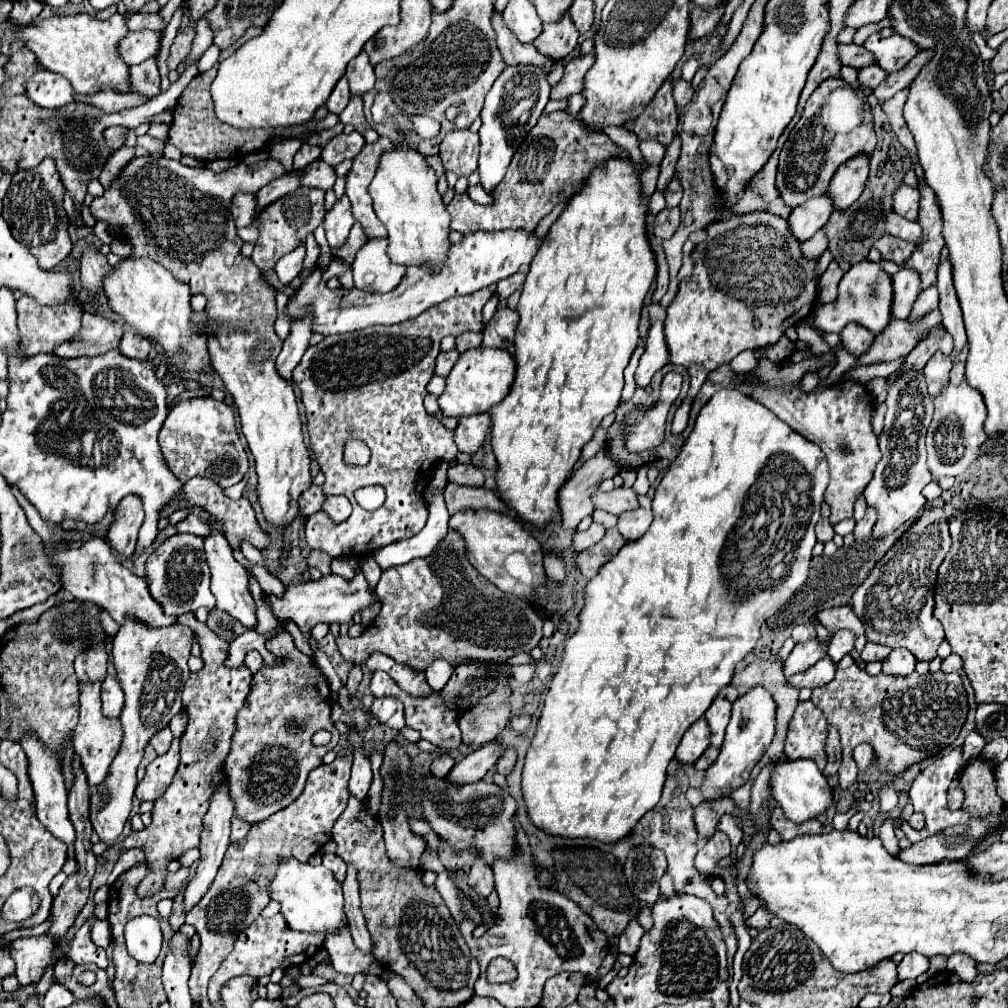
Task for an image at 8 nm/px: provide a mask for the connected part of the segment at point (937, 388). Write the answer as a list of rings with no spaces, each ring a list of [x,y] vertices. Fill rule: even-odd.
[[[935,352],[927,366],[923,368],[923,376],[929,388],[929,396],[935,398],[941,392],[941,386],[949,380],[949,370],[952,369],[953,360],[951,356],[945,356],[943,352]]]

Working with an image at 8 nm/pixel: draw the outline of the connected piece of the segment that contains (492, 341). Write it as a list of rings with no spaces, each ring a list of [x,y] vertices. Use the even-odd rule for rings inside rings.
[[[499,308],[495,316],[489,320],[487,328],[483,330],[483,346],[511,350],[517,322],[519,322],[519,314],[515,310]]]

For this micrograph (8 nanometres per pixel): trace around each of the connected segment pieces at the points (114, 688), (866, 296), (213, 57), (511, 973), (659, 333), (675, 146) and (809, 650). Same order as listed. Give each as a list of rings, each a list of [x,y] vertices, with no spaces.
[[[107,676],[103,680],[101,700],[103,700],[103,714],[107,714],[107,718],[119,718],[123,710],[123,694],[121,694],[121,686],[117,678]]]
[[[861,260],[859,264],[851,266],[849,272],[845,272],[843,280],[839,282],[839,296],[831,304],[819,304],[813,312],[813,324],[821,328],[823,333],[839,334],[849,322],[857,322],[861,326],[867,326],[871,332],[881,332],[889,322],[889,304],[893,300],[893,286],[891,276],[881,270],[879,264]]]
[[[213,44],[213,46],[209,46],[209,50],[199,58],[199,70],[201,72],[205,72],[205,70],[209,70],[215,62],[217,62],[217,58],[219,58],[219,48]]]
[[[498,957],[490,962],[486,977],[489,982],[511,982],[517,978],[517,970],[511,961]]]
[[[657,320],[651,324],[647,348],[639,360],[639,368],[635,372],[635,382],[639,388],[647,388],[653,374],[661,370],[667,364],[667,346],[665,346],[665,334],[663,334],[663,320]]]
[[[675,136],[673,142],[667,146],[663,162],[661,162],[661,174],[659,174],[659,180],[657,180],[657,190],[659,192],[663,192],[673,178],[673,170],[675,170],[677,158],[679,158],[679,150],[681,150],[681,138]]]
[[[811,640],[811,642],[805,642],[805,644],[795,644],[789,658],[783,662],[785,678],[807,670],[825,654],[827,654],[827,646],[821,646],[817,640]]]

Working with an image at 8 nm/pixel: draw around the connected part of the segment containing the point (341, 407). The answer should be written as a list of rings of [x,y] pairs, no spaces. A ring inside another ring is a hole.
[[[489,288],[479,290],[477,294],[471,294],[471,296],[465,296],[465,298],[447,298],[445,302],[441,302],[441,304],[437,304],[437,306],[425,310],[425,312],[419,314],[417,318],[407,320],[407,322],[401,322],[401,324],[397,324],[397,326],[373,326],[373,328],[365,328],[365,330],[359,330],[359,332],[353,332],[353,334],[327,336],[327,338],[323,338],[319,344],[307,348],[307,352],[305,352],[305,356],[303,356],[303,360],[301,360],[301,364],[299,364],[297,370],[293,372],[293,382],[299,384],[301,394],[303,394],[303,404],[305,404],[305,408],[307,408],[307,430],[309,430],[309,438],[311,438],[311,450],[315,452],[315,458],[317,458],[317,462],[319,462],[319,466],[321,466],[321,472],[325,474],[323,492],[325,492],[325,494],[343,494],[343,496],[347,496],[349,502],[353,504],[353,514],[351,514],[345,522],[339,524],[334,524],[323,511],[319,511],[308,517],[305,534],[307,534],[307,544],[309,544],[309,548],[313,548],[313,550],[315,550],[315,548],[317,548],[317,550],[323,550],[323,552],[327,552],[331,558],[339,558],[339,556],[369,556],[369,554],[377,552],[379,548],[383,548],[383,546],[387,546],[387,544],[393,544],[393,542],[399,542],[399,540],[405,540],[405,538],[415,536],[415,534],[425,526],[425,522],[427,522],[427,506],[425,506],[423,492],[425,492],[425,486],[429,484],[429,470],[431,470],[431,466],[435,466],[439,460],[453,460],[453,458],[457,456],[457,452],[459,452],[457,446],[455,446],[455,442],[453,442],[453,432],[449,432],[437,418],[433,418],[433,416],[429,416],[429,414],[425,412],[425,408],[423,408],[423,398],[427,396],[425,386],[427,386],[427,382],[429,382],[429,380],[433,378],[433,374],[435,374],[435,358],[437,358],[437,354],[439,354],[439,342],[441,342],[441,338],[443,338],[443,336],[459,336],[459,334],[463,334],[463,332],[481,332],[481,328],[483,328],[483,314],[481,314],[481,310],[483,310],[483,306],[485,306],[485,302],[487,302],[489,298],[491,298]],[[349,438],[359,438],[359,440],[363,440],[363,442],[369,446],[369,450],[371,450],[371,460],[369,460],[367,466],[351,468],[351,466],[347,466],[347,464],[343,462],[343,446],[345,446],[345,442],[347,442]],[[371,484],[383,486],[383,488],[385,488],[385,494],[387,494],[385,504],[383,504],[381,508],[373,510],[373,512],[363,510],[363,508],[355,502],[355,496],[353,496],[353,492],[355,492],[357,488],[361,488],[361,486],[371,486]]]

